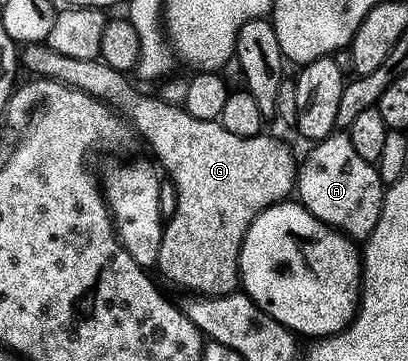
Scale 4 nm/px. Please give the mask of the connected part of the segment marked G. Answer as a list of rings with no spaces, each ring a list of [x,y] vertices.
[[[45,43],[22,45],[20,49],[20,65],[38,79],[57,81],[70,85],[73,89],[92,95],[97,101],[105,101],[111,107],[123,109],[125,120],[150,144],[154,152],[153,160],[160,166],[161,172],[168,176],[169,184],[174,187],[174,213],[165,222],[160,239],[160,255],[156,266],[166,281],[171,281],[178,289],[186,289],[187,294],[203,297],[219,297],[225,293],[233,293],[239,288],[238,256],[244,243],[244,235],[248,227],[268,207],[285,201],[295,192],[298,165],[296,157],[282,141],[274,137],[259,135],[245,137],[232,135],[232,131],[224,131],[219,120],[196,119],[188,115],[181,104],[169,105],[158,97],[149,97],[141,93],[127,74],[108,67],[101,59],[71,59],[68,55],[60,55],[52,51]]]

